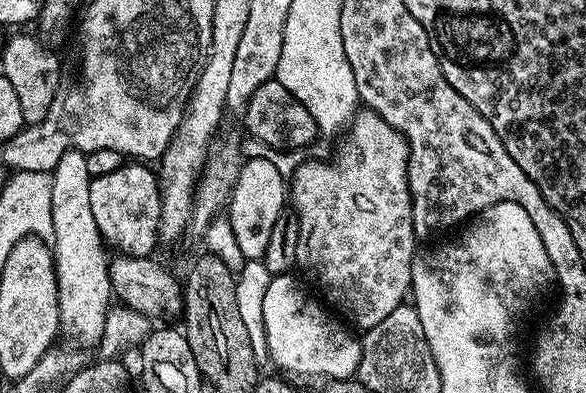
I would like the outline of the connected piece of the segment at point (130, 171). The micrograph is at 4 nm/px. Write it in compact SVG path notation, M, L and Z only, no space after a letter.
M124 162L120 168L94 177L90 182L90 210L94 210L94 222L98 222L98 230L109 249L126 256L151 257L160 240L160 215L162 214L162 198L160 197L160 181L157 173L152 172L147 163Z

